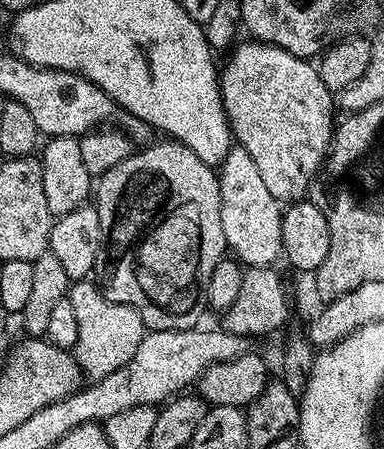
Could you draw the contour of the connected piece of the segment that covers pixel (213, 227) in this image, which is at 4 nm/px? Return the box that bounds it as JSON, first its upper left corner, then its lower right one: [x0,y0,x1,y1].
[93,140,229,331]

